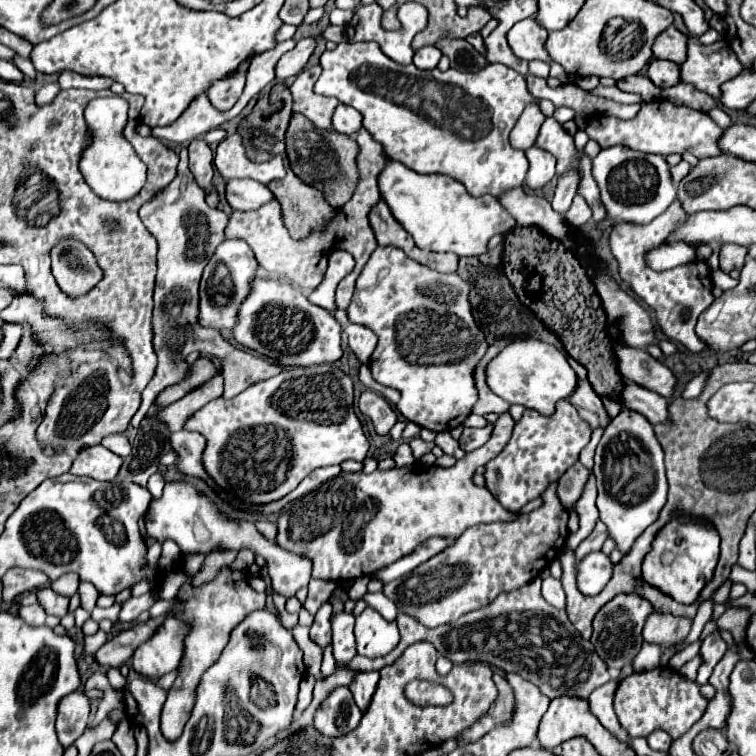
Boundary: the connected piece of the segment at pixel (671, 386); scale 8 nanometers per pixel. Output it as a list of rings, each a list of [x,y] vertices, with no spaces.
[[[617,344],[615,354],[619,360],[619,372],[625,380],[631,380],[643,388],[657,392],[663,398],[671,398],[675,392],[675,374],[645,350],[629,348],[627,344]]]

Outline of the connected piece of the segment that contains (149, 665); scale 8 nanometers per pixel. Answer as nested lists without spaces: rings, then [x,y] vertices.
[[[167,616],[165,626],[159,626],[155,634],[135,650],[133,654],[133,668],[141,676],[147,678],[161,678],[167,672],[173,672],[179,668],[179,662],[183,658],[183,642],[189,628],[185,630],[185,622]]]

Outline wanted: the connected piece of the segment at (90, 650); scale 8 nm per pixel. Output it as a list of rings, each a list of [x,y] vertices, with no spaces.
[[[101,629],[92,636],[84,636],[83,656],[92,656],[107,640],[108,634]]]

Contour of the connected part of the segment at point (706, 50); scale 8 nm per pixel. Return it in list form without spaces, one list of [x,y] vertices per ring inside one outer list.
[[[687,42],[687,60],[679,64],[681,82],[699,88],[711,96],[721,96],[721,84],[737,76],[743,66],[727,42],[715,42],[703,46],[699,42]]]

